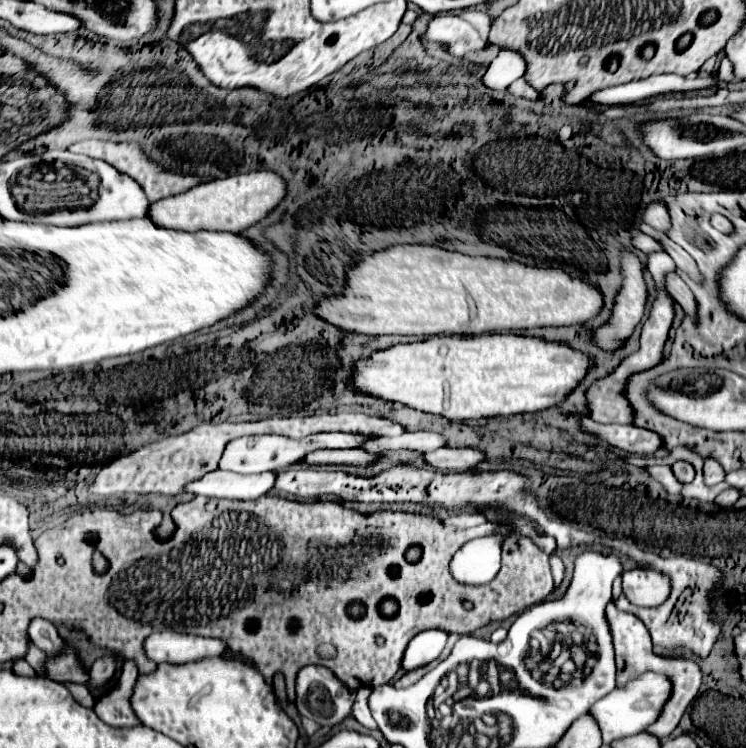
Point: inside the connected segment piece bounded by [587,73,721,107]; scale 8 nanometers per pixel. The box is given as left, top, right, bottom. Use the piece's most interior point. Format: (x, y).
(636, 91)

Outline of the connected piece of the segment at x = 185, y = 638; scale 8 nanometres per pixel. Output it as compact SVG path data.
M161 631L151 633L143 643L147 659L159 663L189 663L207 657L219 657L225 651L225 643L211 637Z

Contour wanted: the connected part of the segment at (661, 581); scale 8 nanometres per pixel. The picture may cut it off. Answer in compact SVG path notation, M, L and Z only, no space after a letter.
M631 569L623 573L623 593L641 607L657 607L669 595L669 579L657 571Z

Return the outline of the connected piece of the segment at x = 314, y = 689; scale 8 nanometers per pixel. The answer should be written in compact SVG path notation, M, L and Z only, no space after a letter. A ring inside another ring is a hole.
M305 665L305 667L299 669L297 679L295 679L295 693L297 693L297 699L295 699L297 711L303 717L313 719L319 725L337 725L337 723L341 723L351 713L351 707L353 707L353 701L355 701L355 691L345 687L335 677L335 673L331 669L319 667L319 665Z

